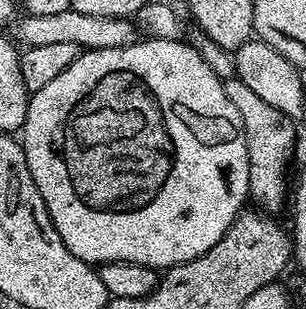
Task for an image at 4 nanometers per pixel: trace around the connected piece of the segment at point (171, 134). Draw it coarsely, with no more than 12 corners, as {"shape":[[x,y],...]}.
{"shape":[[169,36],[84,50],[22,145],[62,244],[163,272],[249,201],[244,121]]}

